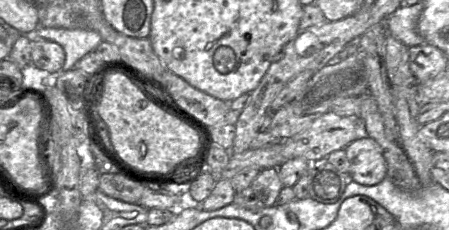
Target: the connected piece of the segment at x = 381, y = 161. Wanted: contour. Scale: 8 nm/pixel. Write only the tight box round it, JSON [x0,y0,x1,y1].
[345,137,387,186]

